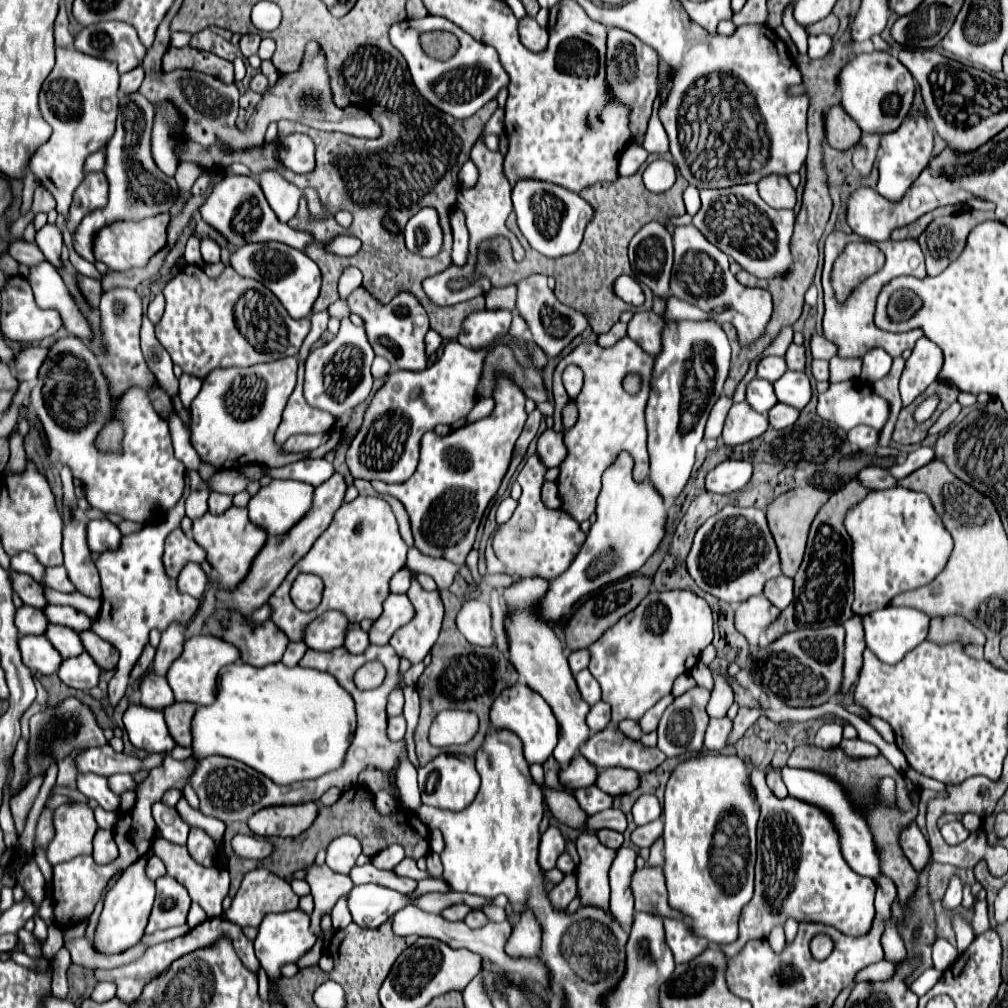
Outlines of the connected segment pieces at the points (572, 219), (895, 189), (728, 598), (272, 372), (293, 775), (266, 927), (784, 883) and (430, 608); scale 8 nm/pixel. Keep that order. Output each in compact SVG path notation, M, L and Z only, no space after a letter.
M520 179L516 187L512 187L512 203L522 235L536 251L548 257L562 257L574 253L582 241L586 225L594 217L594 207L586 199L548 181Z
M914 115L908 117L898 131L886 133L882 135L880 141L880 153L878 153L878 171L880 171L880 179L878 179L878 187L876 191L892 201L898 203L904 193L908 191L908 187L916 181L916 177L920 175L920 171L928 165L930 157L932 157L932 127L928 125L924 115Z
M726 505L720 513L710 517L696 531L686 565L690 569L690 577L700 589L730 605L762 595L766 581L782 575L780 555L768 529L766 511L756 507Z
M284 357L272 363L252 367L216 369L204 379L204 387L190 405L192 427L190 441L200 461L216 469L232 469L248 463L268 463L268 467L284 467L302 455L288 455L274 443L284 405L296 387L296 357Z
M234 663L220 671L218 699L212 705L198 707L192 721L192 751L198 759L208 755L222 755L242 761L258 773L270 777L276 785L292 785L306 779L318 779L344 765L344 757L350 749L356 731L356 707L348 691L330 675L318 669L286 667L284 663L272 663L266 667L252 667L246 663Z
M296 909L296 911L266 915L258 927L258 937L254 939L254 949L256 949L256 957L262 965L262 969L266 971L270 983L278 983L278 979L282 977L282 967L288 963L298 963L298 959L314 947L314 941L316 941L316 937L310 931L310 917L304 911Z
M756 769L750 773L750 783L760 803L758 823L758 863L755 864L754 897L742 909L740 939L732 945L724 945L722 951L732 957L744 943L752 939L766 939L774 927L784 927L784 921L802 921L800 905L812 895L820 895L824 901L822 913L804 917L812 923L832 925L840 933L850 937L862 937L872 929L876 917L874 895L876 883L870 877L852 871L840 851L840 835L830 815L812 803L804 803L796 797L776 797L766 785L766 773Z
M412 575L412 587L408 589L408 597L412 597L414 601L416 617L412 623L396 631L396 635L390 639L390 645L400 657L406 657L412 663L420 663L438 639L444 605L438 593L424 593L418 587L416 575Z

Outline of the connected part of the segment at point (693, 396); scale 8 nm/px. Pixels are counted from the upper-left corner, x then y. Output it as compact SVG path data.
M714 321L666 323L664 351L656 357L652 391L646 407L648 423L648 481L664 503L672 503L686 487L694 453L704 435L704 425L712 405L718 401L730 365L730 343L722 327Z

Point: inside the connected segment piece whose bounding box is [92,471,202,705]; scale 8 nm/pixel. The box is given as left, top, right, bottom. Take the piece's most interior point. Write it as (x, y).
(137, 595)

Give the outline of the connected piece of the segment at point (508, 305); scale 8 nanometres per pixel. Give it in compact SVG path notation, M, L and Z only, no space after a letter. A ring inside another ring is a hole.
M514 285L508 287L492 287L486 293L486 309L488 311L498 311L498 309L506 309L506 311L514 311L516 309L516 293L518 289Z

